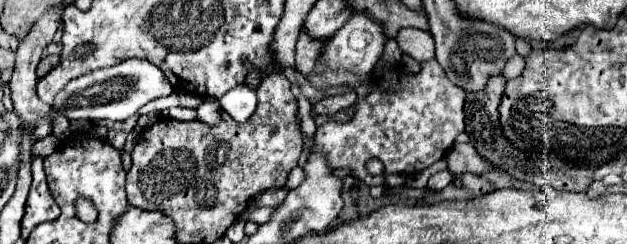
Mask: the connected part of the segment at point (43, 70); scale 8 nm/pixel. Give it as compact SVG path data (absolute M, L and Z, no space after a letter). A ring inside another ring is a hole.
M48 54L48 56L44 56L42 60L40 60L40 64L38 64L38 70L36 70L36 74L42 78L42 76L46 76L52 68L56 68L58 66L58 62L60 62L60 56L56 56L56 54Z

